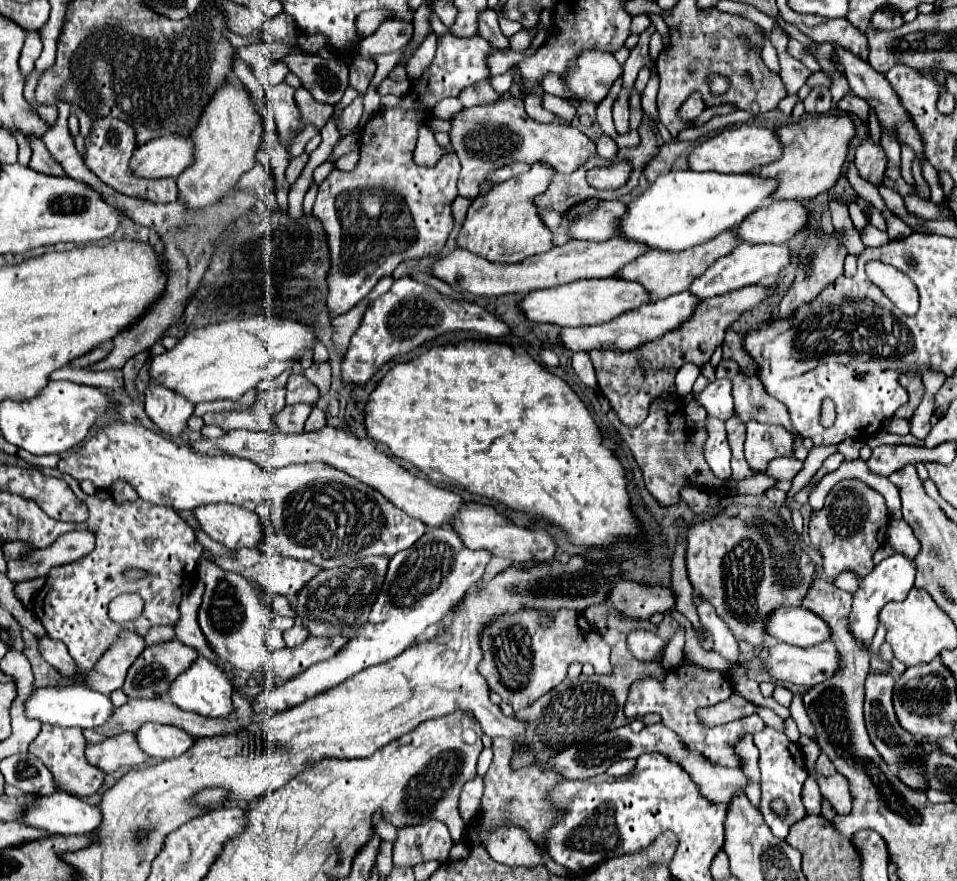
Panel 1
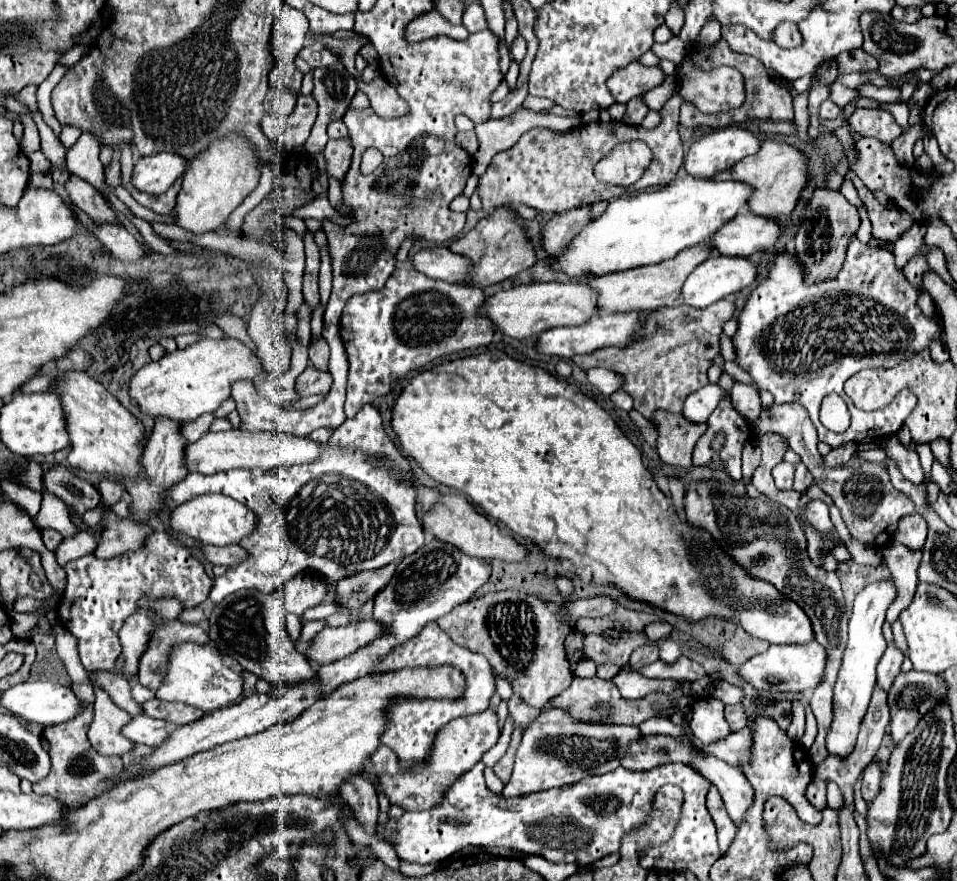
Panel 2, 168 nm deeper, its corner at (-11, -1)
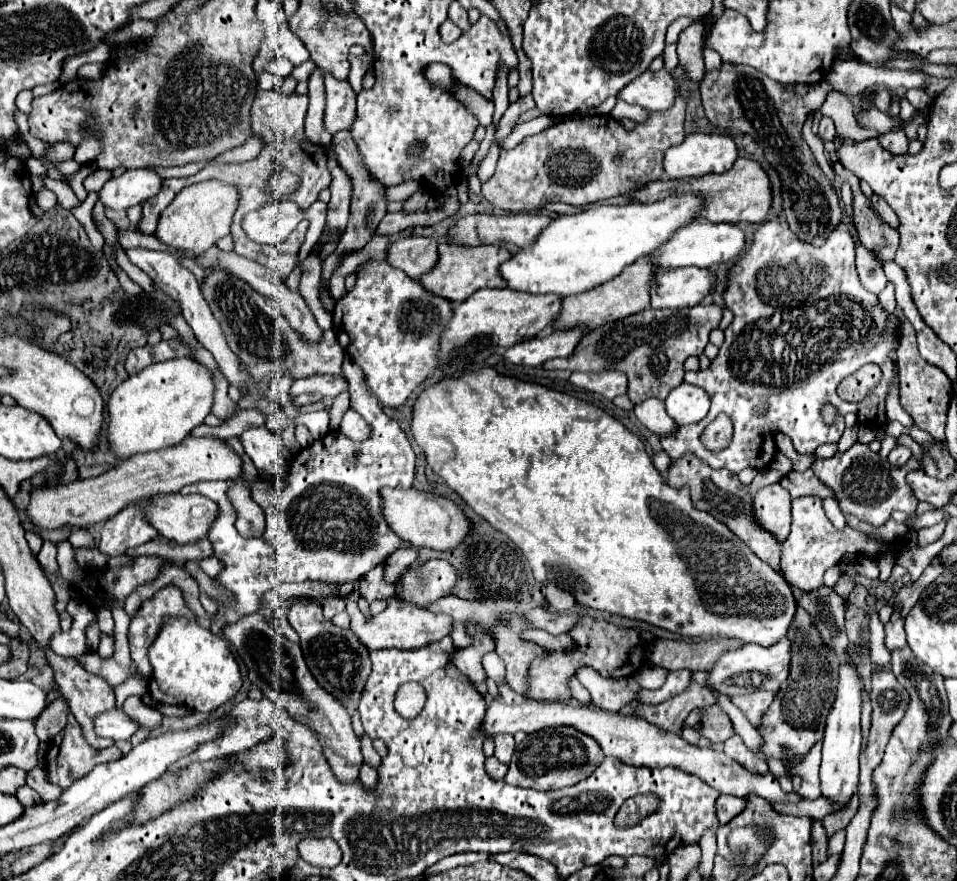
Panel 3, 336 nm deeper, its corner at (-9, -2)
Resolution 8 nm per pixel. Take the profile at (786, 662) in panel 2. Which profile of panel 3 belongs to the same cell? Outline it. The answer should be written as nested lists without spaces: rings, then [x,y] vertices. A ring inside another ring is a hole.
[[[781,638],[769,648],[763,648],[759,644],[743,644],[737,650],[725,650],[713,668],[707,672],[707,686],[709,690],[715,690],[723,696],[735,696],[735,694],[751,694],[757,690],[769,690],[777,692],[781,682],[787,680],[789,674],[789,640]]]

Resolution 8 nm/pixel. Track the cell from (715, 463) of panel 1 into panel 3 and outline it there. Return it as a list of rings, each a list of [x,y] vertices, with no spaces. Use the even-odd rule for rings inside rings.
[[[769,218],[755,230],[753,242],[743,254],[743,258],[727,270],[723,300],[725,306],[735,314],[735,318],[725,330],[725,342],[721,344],[717,358],[707,370],[685,372],[685,382],[697,384],[707,390],[707,394],[711,396],[711,410],[705,420],[691,426],[681,426],[675,434],[661,440],[661,446],[671,456],[671,460],[681,458],[685,452],[693,452],[703,458],[711,468],[727,468],[729,472],[739,474],[745,468],[763,470],[771,464],[777,452],[775,434],[779,432],[791,436],[797,454],[813,454],[819,444],[837,442],[841,438],[845,430],[843,418],[853,410],[859,422],[869,422],[875,428],[887,424],[885,396],[889,380],[893,378],[893,362],[889,358],[889,352],[897,350],[899,344],[899,338],[895,334],[895,328],[899,328],[899,320],[893,314],[885,314],[877,302],[877,296],[861,286],[855,268],[853,240],[845,228],[837,226],[829,234],[827,242],[821,248],[815,248],[795,238],[795,234],[787,228],[787,224],[781,222],[781,218]],[[883,316],[889,316],[885,332]],[[869,362],[881,368],[879,384],[869,392],[865,400],[861,400],[861,404],[845,404],[835,392],[835,386],[845,376],[857,372]],[[821,404],[833,404],[837,408],[837,418],[831,426],[821,420]],[[717,412],[729,414],[735,432],[727,448],[713,452],[701,444],[699,436],[705,426],[717,416]]]

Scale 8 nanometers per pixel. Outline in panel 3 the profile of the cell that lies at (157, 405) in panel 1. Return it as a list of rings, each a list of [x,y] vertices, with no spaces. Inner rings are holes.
[[[129,504],[103,524],[99,552],[105,556],[123,556],[129,548],[141,546],[157,536],[155,528],[145,522],[141,504]]]

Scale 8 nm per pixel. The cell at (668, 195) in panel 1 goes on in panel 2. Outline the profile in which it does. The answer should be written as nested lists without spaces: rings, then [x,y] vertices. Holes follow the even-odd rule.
[[[693,175],[677,177],[667,187],[643,191],[633,197],[609,201],[605,213],[593,219],[575,239],[557,267],[567,275],[609,275],[639,265],[653,265],[677,257],[681,249],[699,245],[713,237],[725,221],[731,221],[741,209],[749,207],[753,187],[741,181],[697,179]]]

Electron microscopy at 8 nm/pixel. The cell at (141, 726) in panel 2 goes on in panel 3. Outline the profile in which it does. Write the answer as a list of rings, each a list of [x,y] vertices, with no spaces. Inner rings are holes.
[[[113,708],[93,718],[93,726],[97,736],[113,738],[113,740],[129,740],[137,732],[137,722],[131,720],[125,712]]]

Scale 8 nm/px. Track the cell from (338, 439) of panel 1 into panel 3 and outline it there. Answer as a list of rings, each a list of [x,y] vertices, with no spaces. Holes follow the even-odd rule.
[[[187,436],[179,446],[165,448],[159,452],[137,454],[131,460],[117,464],[103,476],[75,480],[69,484],[35,488],[31,490],[25,514],[33,526],[43,530],[55,530],[63,526],[89,528],[93,524],[109,520],[137,498],[153,494],[175,494],[187,484],[195,484],[201,480],[231,480],[239,478],[239,474],[241,474],[241,458],[229,446],[225,446],[223,440]]]

